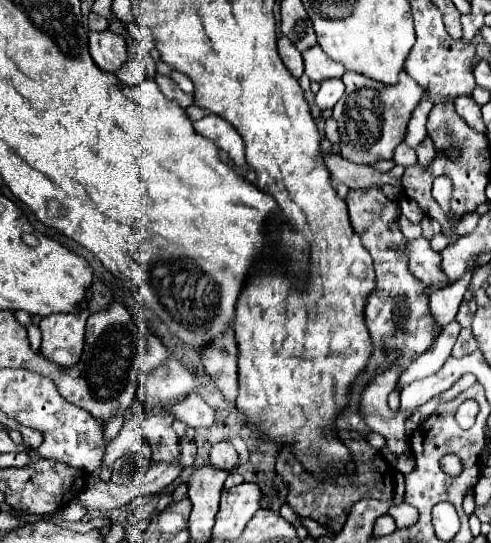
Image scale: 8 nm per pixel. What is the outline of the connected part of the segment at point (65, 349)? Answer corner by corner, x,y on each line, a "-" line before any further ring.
81,310
77,314
51,314
39,324
43,342
41,354
59,366
73,366
79,362
85,342
85,324
89,312

